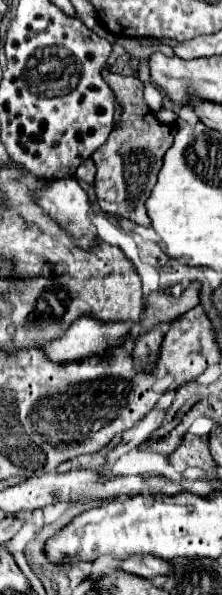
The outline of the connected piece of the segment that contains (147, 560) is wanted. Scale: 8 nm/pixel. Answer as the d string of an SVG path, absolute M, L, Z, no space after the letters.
M152 554L130 556L120 564L120 568L126 574L134 574L140 578L156 578L156 576L164 576L170 572L170 564L164 562L162 558L152 558Z

